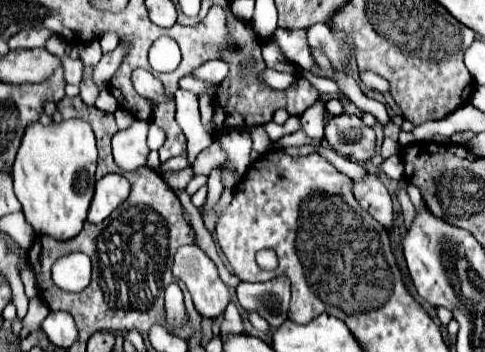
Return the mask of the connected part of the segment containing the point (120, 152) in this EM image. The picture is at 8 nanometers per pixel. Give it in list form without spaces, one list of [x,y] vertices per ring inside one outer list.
[[[136,119],[128,129],[114,133],[112,151],[114,151],[114,161],[118,163],[120,169],[134,171],[146,165],[148,157],[146,135],[148,135],[148,121],[140,119]]]

